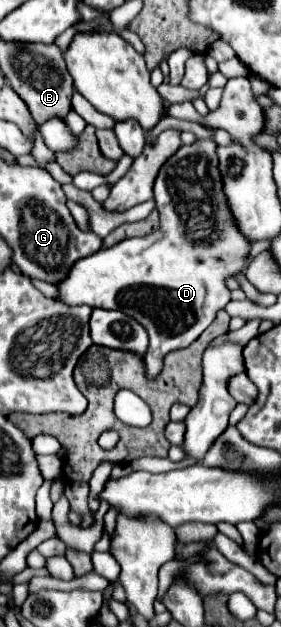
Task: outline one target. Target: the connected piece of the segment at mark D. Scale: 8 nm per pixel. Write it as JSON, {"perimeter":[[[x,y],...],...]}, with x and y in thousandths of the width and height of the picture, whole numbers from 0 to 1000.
{"perimeter":[[[744,220],[644,233],[573,265],[552,287],[552,322],[573,338],[566,367],[281,415],[203,456],[210,478],[231,485],[416,491],[480,507],[530,533],[516,590],[537,603],[573,596],[580,571],[601,561],[665,555],[765,510],[765,501],[822,478],[801,450],[879,424],[893,386],[836,367],[836,348],[808,335],[765,239],[772,230]]]}

